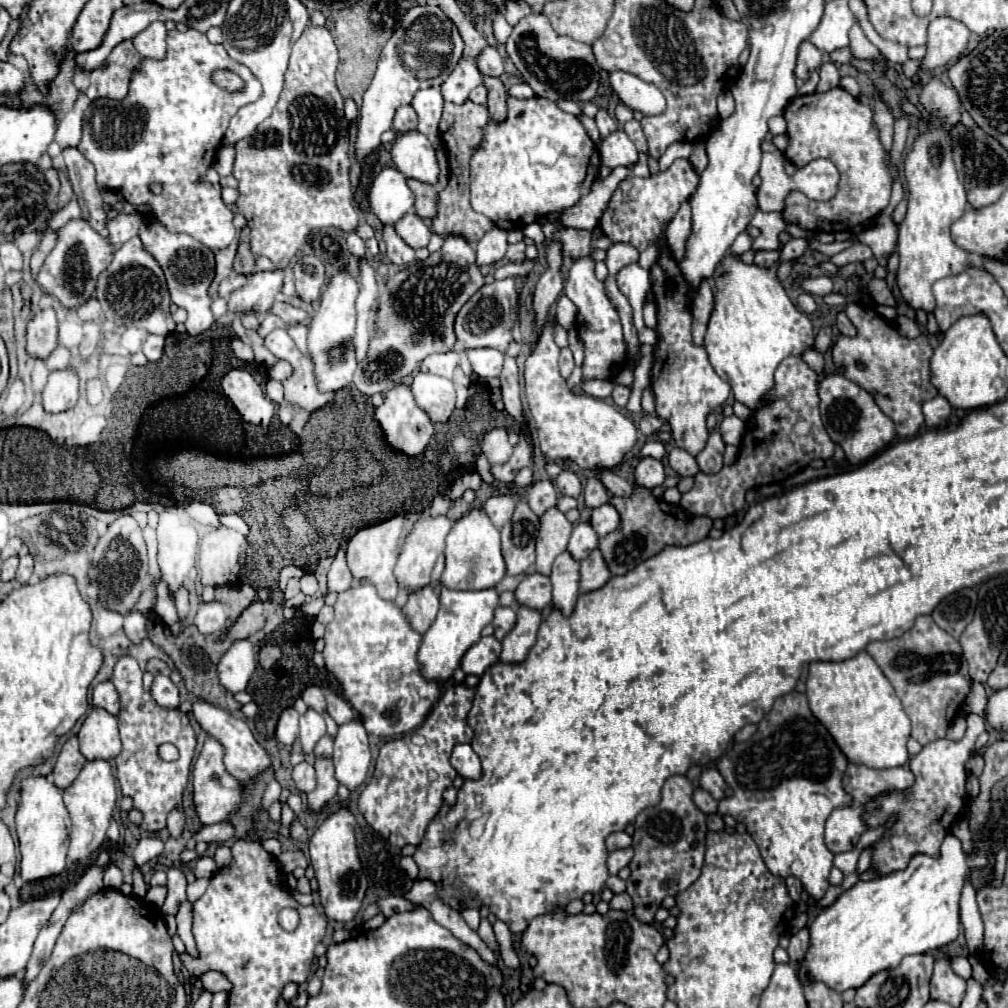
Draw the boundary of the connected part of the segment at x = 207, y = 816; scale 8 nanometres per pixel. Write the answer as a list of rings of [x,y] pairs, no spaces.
[[[207,738],[201,754],[193,764],[193,802],[195,802],[197,816],[203,824],[217,824],[225,820],[241,802],[243,788],[237,784],[235,778],[227,774],[223,766],[223,754],[225,748],[215,738]]]

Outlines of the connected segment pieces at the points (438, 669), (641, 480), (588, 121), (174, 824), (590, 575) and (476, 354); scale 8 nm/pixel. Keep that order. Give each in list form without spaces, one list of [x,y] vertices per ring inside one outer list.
[[[441,586],[441,608],[437,614],[435,624],[425,632],[423,644],[419,648],[419,662],[423,668],[423,674],[433,680],[447,682],[455,668],[459,668],[461,656],[469,646],[473,646],[481,638],[481,630],[491,624],[493,612],[499,606],[499,594],[495,588],[487,590],[451,590],[447,586]]]
[[[641,458],[635,468],[635,482],[647,488],[661,486],[666,478],[663,464],[655,458]]]
[[[583,114],[583,116],[579,116],[579,120],[581,120],[581,124],[583,124],[585,132],[591,136],[591,140],[593,140],[595,144],[599,144],[601,136],[599,136],[599,130],[597,130],[597,126],[595,126],[595,120],[593,120],[593,118],[587,118],[585,114]]]
[[[177,806],[169,812],[167,816],[167,830],[173,838],[179,838],[181,832],[185,828],[185,814],[183,814],[183,806]]]
[[[595,548],[583,562],[581,562],[581,592],[591,592],[601,588],[611,578],[611,572],[603,560],[599,548]]]
[[[493,348],[469,350],[467,356],[469,356],[469,362],[471,362],[473,370],[481,378],[499,378],[501,376],[501,370],[503,370],[503,354],[499,350],[493,350]]]

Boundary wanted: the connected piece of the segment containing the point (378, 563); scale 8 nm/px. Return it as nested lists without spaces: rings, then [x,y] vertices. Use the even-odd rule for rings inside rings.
[[[397,514],[393,518],[379,522],[379,524],[365,526],[349,538],[349,542],[347,542],[347,562],[349,562],[349,570],[355,578],[355,586],[361,584],[361,582],[369,582],[379,590],[381,598],[393,600],[397,596],[397,580],[393,576],[393,568],[395,568],[395,562],[397,562],[401,532],[403,532],[403,516]]]

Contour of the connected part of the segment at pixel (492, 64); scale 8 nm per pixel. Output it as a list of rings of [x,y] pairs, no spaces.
[[[487,46],[481,52],[481,56],[477,58],[477,66],[483,74],[489,74],[489,76],[501,76],[503,74],[503,58],[491,46]]]

